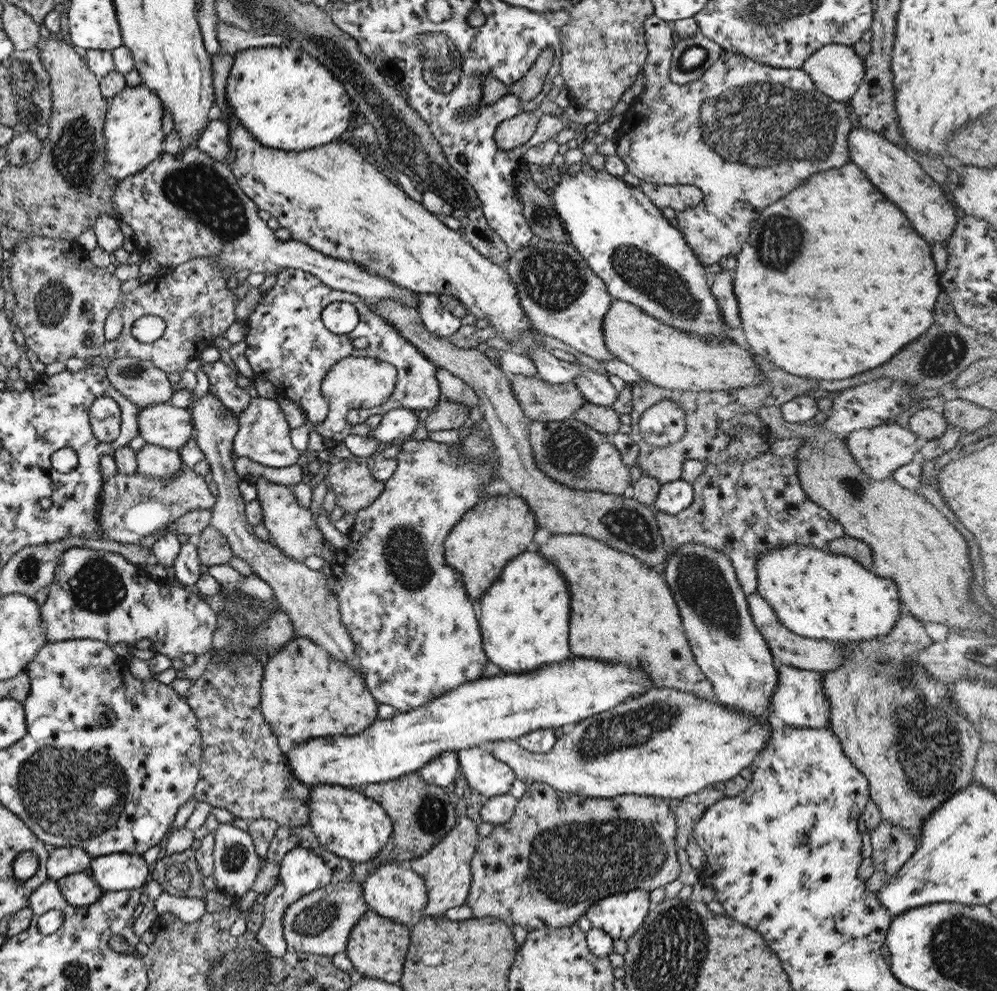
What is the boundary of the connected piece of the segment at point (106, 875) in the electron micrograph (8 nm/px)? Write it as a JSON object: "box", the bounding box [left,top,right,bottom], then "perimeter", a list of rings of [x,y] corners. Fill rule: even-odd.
{"box":[90,853,150,891],"perimeter":[[[111,853],[91,859],[90,876],[103,891],[135,890],[150,878],[150,868],[141,855]]]}

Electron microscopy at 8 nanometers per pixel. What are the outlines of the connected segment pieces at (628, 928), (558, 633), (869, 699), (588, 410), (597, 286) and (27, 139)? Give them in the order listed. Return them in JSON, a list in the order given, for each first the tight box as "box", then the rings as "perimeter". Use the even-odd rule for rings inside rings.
[{"box":[584,889,649,940],"perimeter":[[[635,889],[603,897],[587,908],[584,916],[591,923],[591,927],[603,930],[611,936],[612,940],[627,940],[635,934],[635,931],[645,919],[649,905],[649,892]]]},{"box":[476,550,570,672],"perimeter":[[[525,550],[507,561],[493,584],[479,595],[476,613],[483,652],[502,672],[535,671],[570,656],[567,588],[559,572],[536,551]]]},{"box":[821,615,981,842],"perimeter":[[[901,615],[895,620],[893,628],[885,636],[877,636],[877,638],[859,642],[841,642],[841,647],[847,653],[847,658],[843,658],[839,668],[833,668],[827,673],[821,673],[824,681],[824,694],[828,696],[828,704],[830,705],[827,728],[831,729],[831,732],[839,738],[841,749],[851,764],[855,765],[855,768],[858,768],[859,772],[867,779],[868,798],[876,804],[876,810],[879,810],[880,818],[887,824],[893,824],[893,826],[899,826],[899,828],[907,830],[915,838],[916,842],[920,840],[921,824],[926,820],[926,817],[939,808],[939,804],[943,804],[951,794],[955,794],[959,788],[963,788],[969,782],[973,782],[973,766],[975,766],[976,752],[980,750],[981,746],[977,726],[967,722],[967,718],[961,717],[960,713],[955,711],[954,705],[950,704],[948,700],[949,684],[935,680],[931,682],[925,675],[923,667],[914,661],[910,661],[911,658],[918,656],[918,652],[922,652],[931,643],[932,640],[925,633],[922,622],[912,616]]]},{"box":[571,403,621,436],"perimeter":[[[583,403],[573,414],[571,418],[579,420],[583,424],[594,428],[601,434],[611,436],[617,432],[621,426],[619,415],[607,406],[597,406],[591,403]]]},{"box":[504,240,615,360],"perimeter":[[[545,240],[539,241],[535,246],[525,245],[519,250],[509,251],[510,258],[504,268],[506,274],[515,284],[515,291],[519,297],[519,305],[525,311],[525,317],[539,333],[560,340],[563,344],[575,348],[577,352],[591,356],[593,360],[615,360],[615,355],[605,347],[603,341],[603,316],[611,304],[606,286],[583,261],[573,245],[559,245]]]},{"box":[4,129,42,166],"perimeter":[[[29,129],[13,134],[9,143],[4,145],[6,164],[19,166],[33,162],[39,156],[42,145],[42,140]]]}]

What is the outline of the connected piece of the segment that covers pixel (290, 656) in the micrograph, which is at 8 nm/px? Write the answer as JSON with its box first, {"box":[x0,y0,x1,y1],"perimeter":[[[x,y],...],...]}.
{"box":[260,637,378,744],"perimeter":[[[295,637],[265,656],[260,696],[260,712],[271,732],[295,744],[309,738],[355,735],[378,719],[378,704],[364,686],[363,678],[303,637]]]}

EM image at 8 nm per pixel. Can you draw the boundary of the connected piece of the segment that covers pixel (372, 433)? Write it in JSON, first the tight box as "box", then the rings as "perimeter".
{"box":[367,408,417,444],"perimeter":[[[395,408],[387,411],[379,424],[369,431],[367,437],[391,444],[408,438],[417,428],[417,411]]]}

